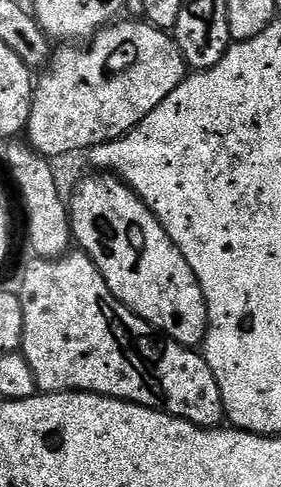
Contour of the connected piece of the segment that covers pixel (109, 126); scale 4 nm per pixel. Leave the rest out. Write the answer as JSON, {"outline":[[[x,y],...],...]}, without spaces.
{"outline":[[[128,18],[120,19],[118,22],[107,25],[100,32],[96,32],[93,39],[86,46],[75,46],[79,48],[63,48],[52,55],[43,77],[38,77],[37,87],[35,90],[35,102],[31,106],[31,114],[29,122],[25,129],[26,136],[28,135],[30,147],[36,152],[48,158],[56,158],[55,156],[67,156],[70,152],[83,152],[86,150],[94,150],[99,144],[107,144],[111,140],[120,140],[127,132],[134,130],[144,118],[149,114],[153,114],[153,110],[157,110],[157,106],[161,106],[161,102],[165,102],[165,98],[169,98],[169,94],[173,94],[173,90],[177,90],[180,82],[187,79],[189,69],[187,59],[183,57],[179,45],[175,43],[174,35],[168,34],[164,29],[155,27],[150,22],[139,20],[127,20]]]}

